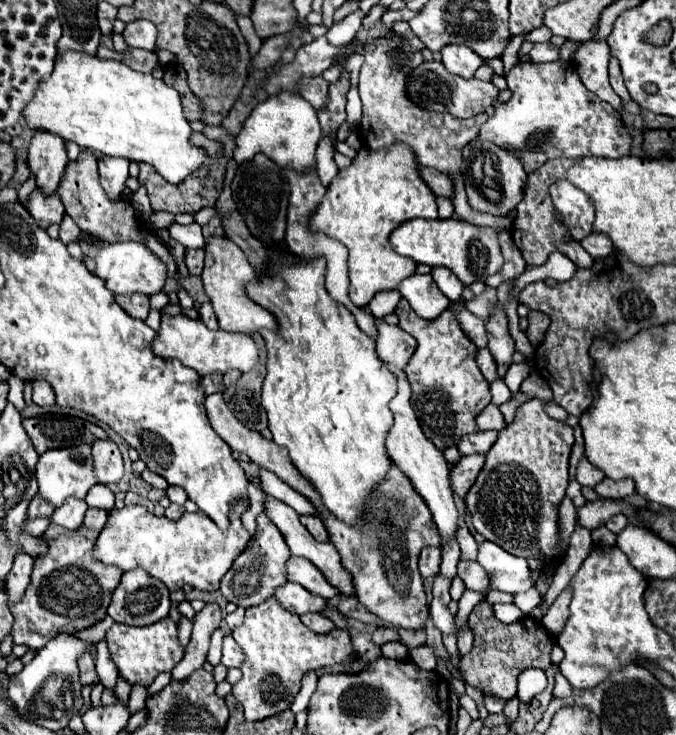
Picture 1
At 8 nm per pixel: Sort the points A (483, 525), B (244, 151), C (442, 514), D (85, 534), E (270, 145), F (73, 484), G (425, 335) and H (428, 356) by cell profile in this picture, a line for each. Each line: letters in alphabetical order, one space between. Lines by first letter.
A
B E
C
D
F
G H

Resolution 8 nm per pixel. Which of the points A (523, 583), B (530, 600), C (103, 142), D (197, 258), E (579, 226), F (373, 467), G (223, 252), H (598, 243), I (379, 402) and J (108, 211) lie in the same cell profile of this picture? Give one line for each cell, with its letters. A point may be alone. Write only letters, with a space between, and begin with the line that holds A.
A
B
C
D
E
F I
G
H
J

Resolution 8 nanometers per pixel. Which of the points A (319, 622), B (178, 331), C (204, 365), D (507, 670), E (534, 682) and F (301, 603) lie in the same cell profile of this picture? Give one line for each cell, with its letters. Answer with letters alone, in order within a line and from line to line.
A
B C
D
E
F

